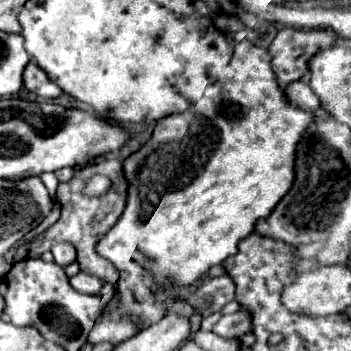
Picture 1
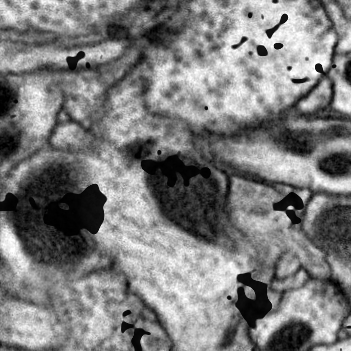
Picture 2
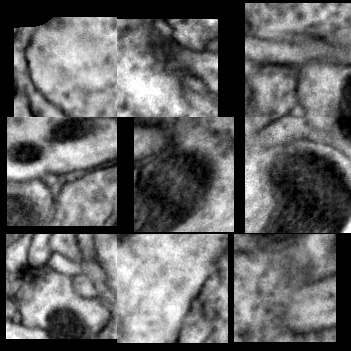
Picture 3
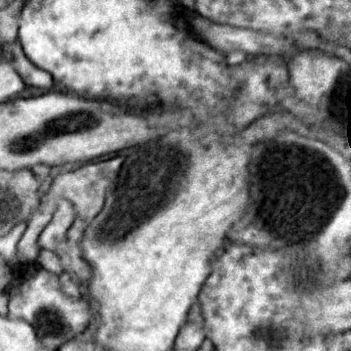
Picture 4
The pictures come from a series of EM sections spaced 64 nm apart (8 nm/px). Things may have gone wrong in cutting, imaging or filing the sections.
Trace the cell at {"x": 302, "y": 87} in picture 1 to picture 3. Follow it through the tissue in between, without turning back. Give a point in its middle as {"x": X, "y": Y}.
{"x": 281, "y": 133}

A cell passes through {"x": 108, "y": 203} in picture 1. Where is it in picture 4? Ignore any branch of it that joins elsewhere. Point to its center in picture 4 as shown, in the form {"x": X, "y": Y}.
{"x": 86, "y": 189}

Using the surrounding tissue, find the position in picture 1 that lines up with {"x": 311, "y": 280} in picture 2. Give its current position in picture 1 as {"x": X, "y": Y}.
{"x": 38, "y": 262}

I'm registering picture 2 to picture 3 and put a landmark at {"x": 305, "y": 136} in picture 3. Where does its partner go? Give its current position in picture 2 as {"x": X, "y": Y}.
{"x": 54, "y": 145}

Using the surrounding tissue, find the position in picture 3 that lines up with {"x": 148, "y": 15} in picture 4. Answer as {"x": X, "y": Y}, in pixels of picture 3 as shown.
{"x": 127, "y": 47}

